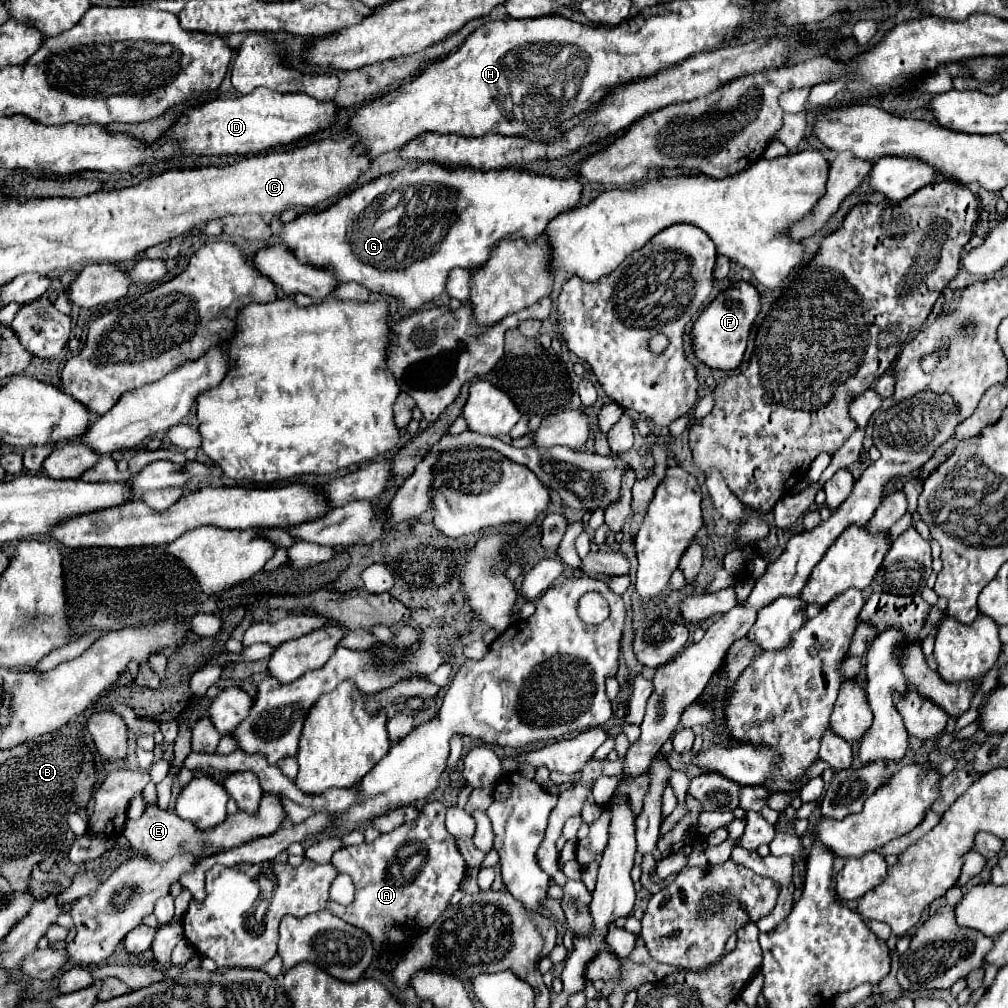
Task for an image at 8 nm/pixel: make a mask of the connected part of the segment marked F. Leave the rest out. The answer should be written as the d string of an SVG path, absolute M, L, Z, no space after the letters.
M740 281L718 293L716 299L708 305L708 309L696 319L692 327L692 349L694 355L710 369L732 371L742 363L746 341L750 335L750 327L760 313L760 295L752 283Z

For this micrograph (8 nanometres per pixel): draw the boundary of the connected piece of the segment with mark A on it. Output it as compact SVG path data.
M426 803L416 823L406 823L390 833L382 833L372 843L342 847L332 855L332 865L340 873L352 877L356 899L352 905L330 901L328 909L340 919L370 931L376 951L388 949L386 931L394 925L406 925L408 933L412 933L412 929L422 929L434 923L448 907L454 891L458 891L460 881L466 875L466 865L454 837L444 827L444 817L444 803Z

